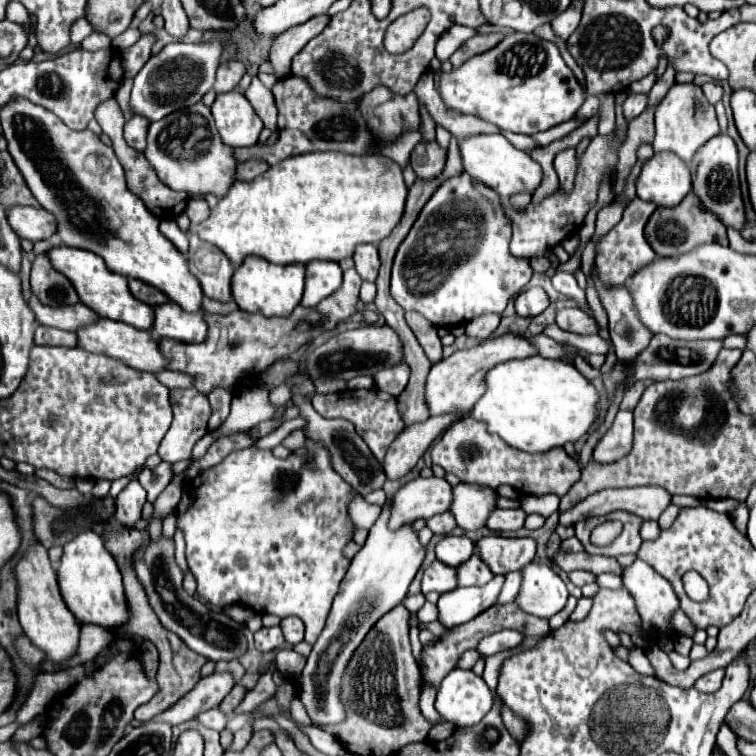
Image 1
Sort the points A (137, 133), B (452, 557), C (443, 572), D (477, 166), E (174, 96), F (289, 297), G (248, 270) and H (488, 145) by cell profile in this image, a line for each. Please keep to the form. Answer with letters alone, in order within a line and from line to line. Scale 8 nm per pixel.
A
B
C
D H
E
F G

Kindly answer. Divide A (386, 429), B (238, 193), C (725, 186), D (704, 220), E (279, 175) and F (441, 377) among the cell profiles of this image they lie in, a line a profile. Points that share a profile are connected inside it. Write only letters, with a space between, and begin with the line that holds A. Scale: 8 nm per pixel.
A
B E
C
D
F

